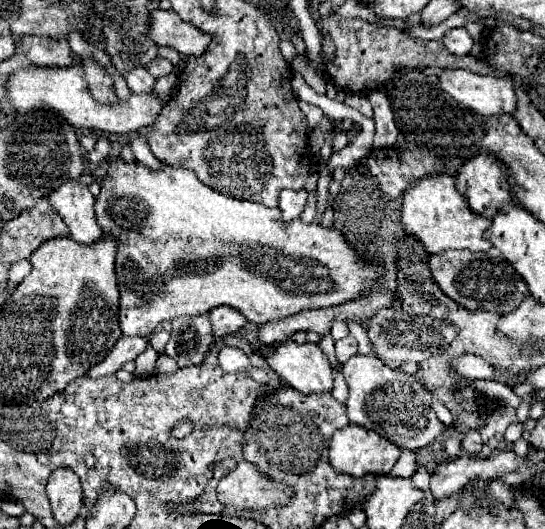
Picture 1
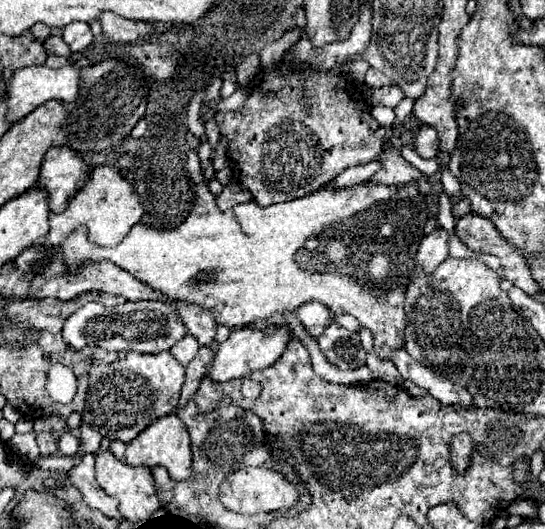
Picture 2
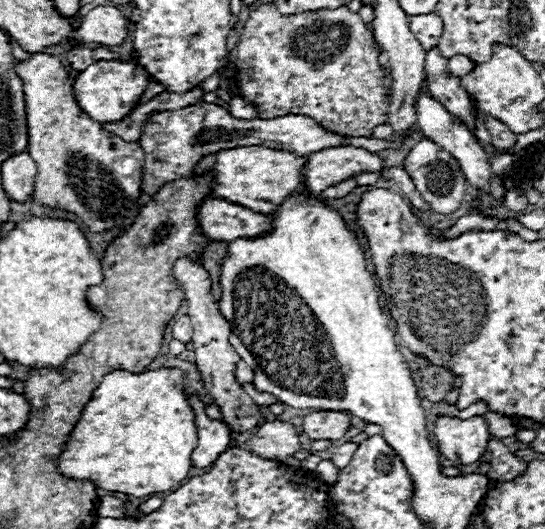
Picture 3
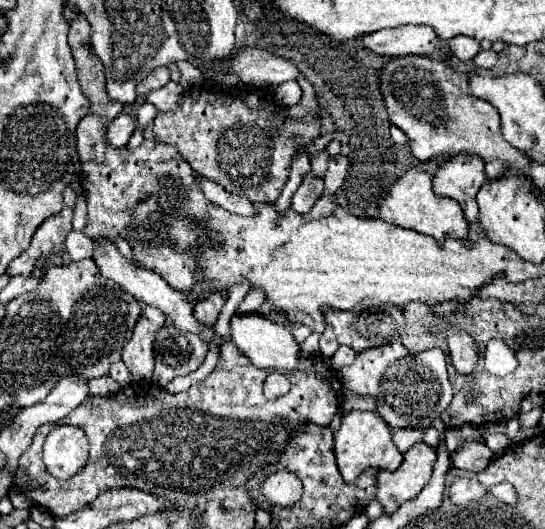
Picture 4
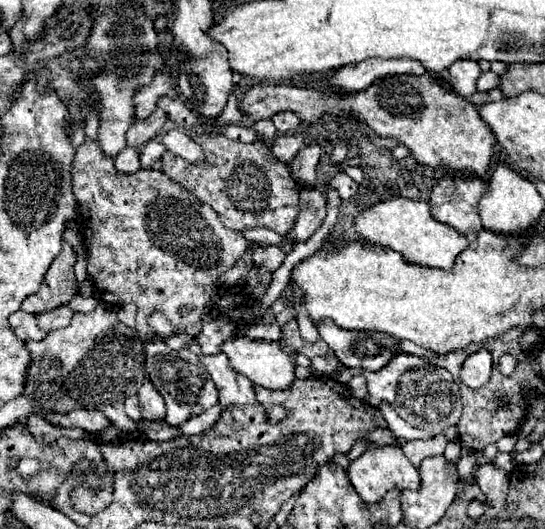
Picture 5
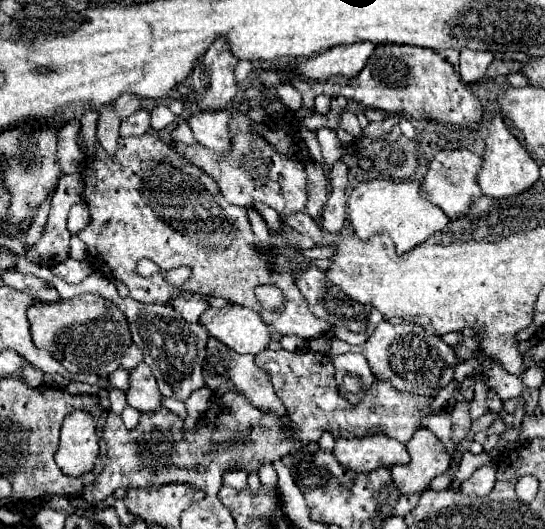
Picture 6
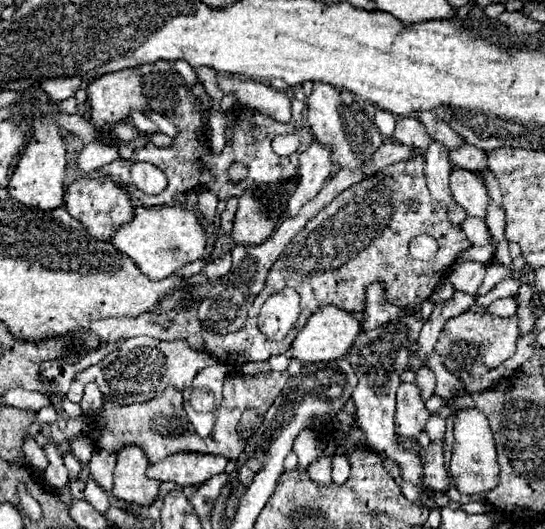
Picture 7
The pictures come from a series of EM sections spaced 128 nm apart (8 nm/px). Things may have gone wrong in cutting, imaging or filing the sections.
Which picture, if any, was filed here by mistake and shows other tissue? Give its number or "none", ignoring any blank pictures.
3

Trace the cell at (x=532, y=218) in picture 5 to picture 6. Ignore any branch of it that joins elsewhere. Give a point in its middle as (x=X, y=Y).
(x=508, y=170)

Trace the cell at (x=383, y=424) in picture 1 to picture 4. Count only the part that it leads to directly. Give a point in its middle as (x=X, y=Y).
(x=412, y=390)

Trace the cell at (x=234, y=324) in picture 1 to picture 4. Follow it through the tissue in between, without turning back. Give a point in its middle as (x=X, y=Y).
(x=207, y=312)

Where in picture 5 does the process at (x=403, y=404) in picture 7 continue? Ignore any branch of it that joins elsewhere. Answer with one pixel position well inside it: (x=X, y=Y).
(x=153, y=408)

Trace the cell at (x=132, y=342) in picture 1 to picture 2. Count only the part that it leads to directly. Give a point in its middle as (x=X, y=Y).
(x=448, y=394)

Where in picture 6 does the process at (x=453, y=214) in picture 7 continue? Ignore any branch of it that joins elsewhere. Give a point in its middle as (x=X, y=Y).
(x=108, y=124)

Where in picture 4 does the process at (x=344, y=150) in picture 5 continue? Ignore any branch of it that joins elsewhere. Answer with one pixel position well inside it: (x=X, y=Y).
(x=319, y=162)

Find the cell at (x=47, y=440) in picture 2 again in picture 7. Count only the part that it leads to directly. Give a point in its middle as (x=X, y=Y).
(x=81, y=512)

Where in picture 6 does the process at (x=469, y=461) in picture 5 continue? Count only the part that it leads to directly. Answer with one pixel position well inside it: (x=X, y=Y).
(x=461, y=422)

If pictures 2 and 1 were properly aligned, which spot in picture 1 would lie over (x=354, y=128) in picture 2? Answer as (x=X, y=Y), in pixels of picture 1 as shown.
(x=180, y=125)

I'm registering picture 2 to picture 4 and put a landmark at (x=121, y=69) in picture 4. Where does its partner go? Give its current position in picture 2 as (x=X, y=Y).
(x=415, y=74)

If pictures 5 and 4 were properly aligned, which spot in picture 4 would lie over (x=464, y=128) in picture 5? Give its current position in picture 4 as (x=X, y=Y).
(x=466, y=110)

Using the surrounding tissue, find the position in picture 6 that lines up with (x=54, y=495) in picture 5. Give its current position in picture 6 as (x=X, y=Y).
(x=38, y=455)

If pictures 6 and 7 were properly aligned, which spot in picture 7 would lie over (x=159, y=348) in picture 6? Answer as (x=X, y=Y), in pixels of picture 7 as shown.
(x=394, y=358)

